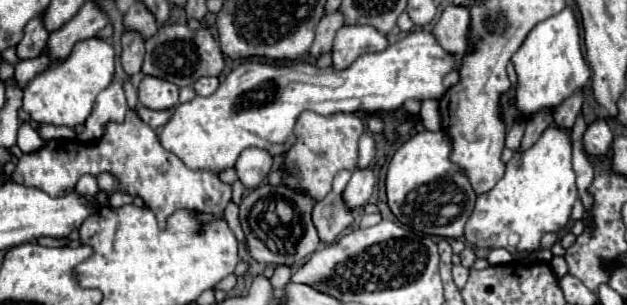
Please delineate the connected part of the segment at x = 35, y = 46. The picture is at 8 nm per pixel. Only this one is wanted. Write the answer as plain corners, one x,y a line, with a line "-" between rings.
41,16
33,18
33,20
25,26
23,40
17,44
17,56
19,56
19,60
37,58
37,54
41,54
41,50
45,48
47,36
49,36
49,32
45,30
45,26
43,26
43,22
41,22

